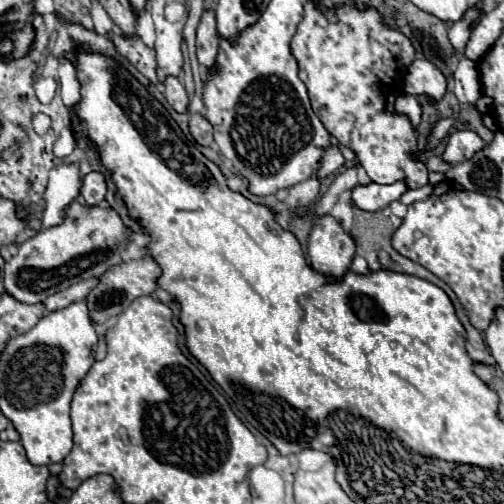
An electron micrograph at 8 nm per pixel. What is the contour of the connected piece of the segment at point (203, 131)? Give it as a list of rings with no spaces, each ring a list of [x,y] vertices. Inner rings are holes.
[[[202,114],[190,116],[190,132],[200,146],[212,146],[212,142],[214,142],[212,124],[208,124],[208,120],[204,120]]]

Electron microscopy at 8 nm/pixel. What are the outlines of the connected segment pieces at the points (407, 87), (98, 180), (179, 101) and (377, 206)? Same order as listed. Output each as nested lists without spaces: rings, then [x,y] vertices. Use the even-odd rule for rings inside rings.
[[[419,57],[408,66],[404,80],[404,92],[412,96],[428,96],[432,104],[440,102],[448,90],[444,74],[425,58]]]
[[[90,172],[84,176],[82,180],[82,188],[80,194],[84,198],[84,204],[88,206],[96,206],[104,200],[106,194],[106,184],[104,184],[104,176],[100,172]]]
[[[168,76],[166,82],[164,82],[164,86],[166,86],[164,96],[166,96],[166,100],[170,102],[170,106],[172,106],[176,112],[180,112],[180,114],[188,112],[188,96],[186,96],[186,90],[184,90],[184,86],[180,84],[180,80]]]
[[[394,182],[394,184],[358,184],[352,190],[352,202],[368,212],[376,212],[386,208],[390,202],[400,200],[400,196],[406,192],[404,182]]]

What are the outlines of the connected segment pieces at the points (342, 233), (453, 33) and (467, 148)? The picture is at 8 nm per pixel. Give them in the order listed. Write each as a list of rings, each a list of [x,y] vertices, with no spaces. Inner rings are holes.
[[[326,214],[312,224],[308,238],[308,258],[314,270],[340,278],[350,268],[354,252],[354,238],[334,216]]]
[[[478,8],[468,10],[468,12],[466,12],[466,16],[464,16],[460,22],[453,24],[452,28],[448,30],[449,40],[456,52],[458,52],[458,50],[462,50],[462,48],[466,46],[466,42],[468,42],[468,38],[470,38],[470,22],[472,22],[472,20],[476,20],[478,16],[480,16]]]
[[[470,130],[454,132],[448,138],[442,160],[448,164],[460,164],[464,160],[470,160],[482,148],[484,148],[484,142],[476,132],[470,132]]]

